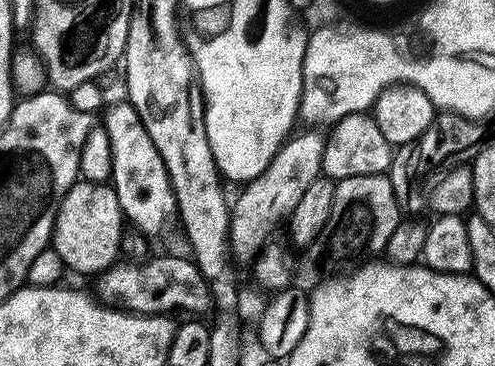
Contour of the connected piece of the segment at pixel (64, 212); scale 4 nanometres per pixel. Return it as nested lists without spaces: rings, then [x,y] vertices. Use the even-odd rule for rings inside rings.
[[[79,180],[62,197],[62,203],[58,205],[58,215],[54,221],[52,235],[52,249],[60,252],[60,260],[64,260],[67,271],[74,273],[75,270],[78,274],[97,275],[119,259],[118,249],[122,246],[122,222],[124,223],[124,215],[113,185],[106,182]]]

